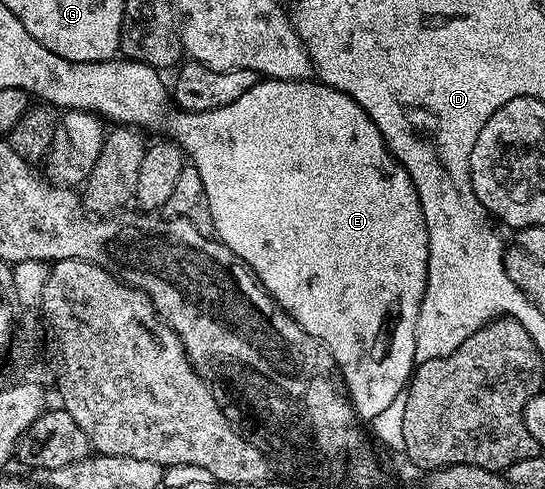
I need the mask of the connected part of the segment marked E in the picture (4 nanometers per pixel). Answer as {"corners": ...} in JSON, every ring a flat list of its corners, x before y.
{"corners":[[260,79,241,99,233,99,233,103,225,103,225,107,217,107,200,113,175,111,167,129,174,137,180,149,189,158,190,164,197,167,201,175,201,183,205,183,205,195,209,195,209,211,213,211,215,224,214,236,229,247,247,264,248,269,259,278,267,294,277,302,289,316,309,335,317,338,333,355,338,376,347,387,347,396,352,406,364,422,369,423,381,411,386,411,393,399,404,396,408,382,415,369,415,328,417,315,427,290,427,264,429,263,429,235,425,227,425,215,421,211,421,203,417,199,417,191,413,187,413,179,409,179,409,171,389,151,381,131,373,123,373,119,363,110,348,93,334,89,315,79,305,81,276,81]]}

